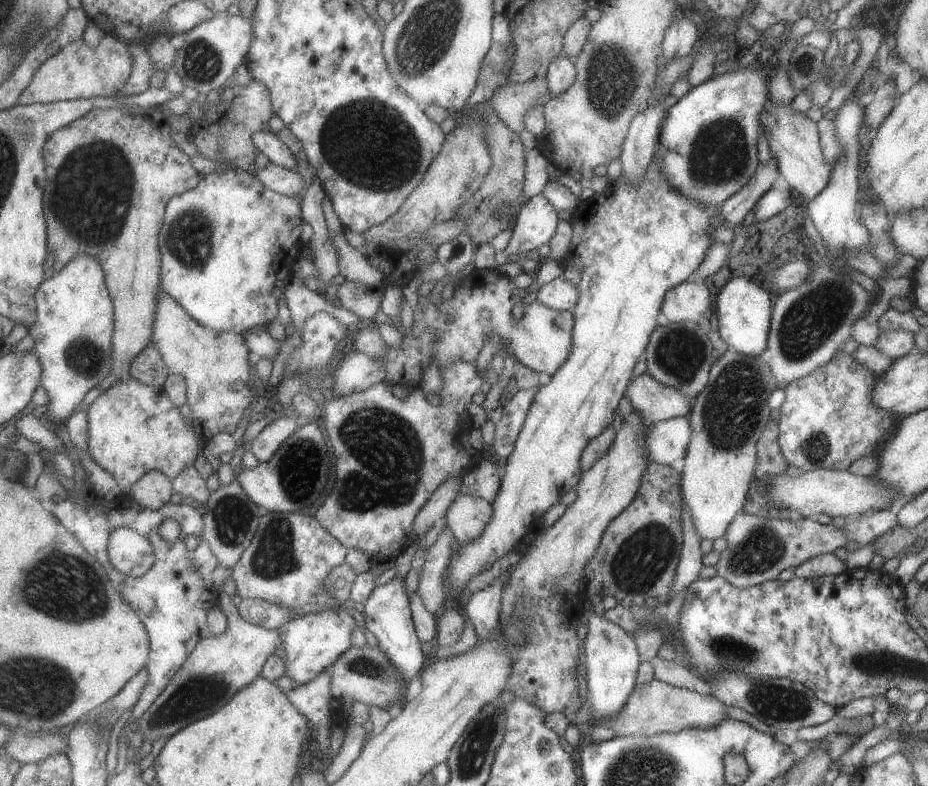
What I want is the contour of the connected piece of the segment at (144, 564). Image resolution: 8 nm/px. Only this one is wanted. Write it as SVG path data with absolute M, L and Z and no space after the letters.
M130 527L116 528L111 533L110 554L112 565L133 577L146 576L158 562L150 537Z

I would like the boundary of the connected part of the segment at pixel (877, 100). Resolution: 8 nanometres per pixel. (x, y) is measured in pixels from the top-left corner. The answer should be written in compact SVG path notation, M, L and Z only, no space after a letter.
M887 79L886 83L882 83L876 90L872 92L873 101L865 106L864 124L868 128L880 128L884 124L884 120L888 118L888 114L896 108L897 99L900 98L896 91L894 80Z

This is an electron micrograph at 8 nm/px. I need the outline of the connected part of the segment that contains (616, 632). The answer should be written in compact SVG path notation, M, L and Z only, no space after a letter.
M588 610L588 634L584 641L587 689L592 704L593 718L612 718L623 710L635 690L638 669L641 663L638 644L628 631L618 623L610 622Z

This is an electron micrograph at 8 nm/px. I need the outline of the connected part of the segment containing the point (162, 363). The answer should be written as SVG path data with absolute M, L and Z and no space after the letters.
M148 347L132 362L132 375L150 386L163 387L170 373L168 363L161 350Z

